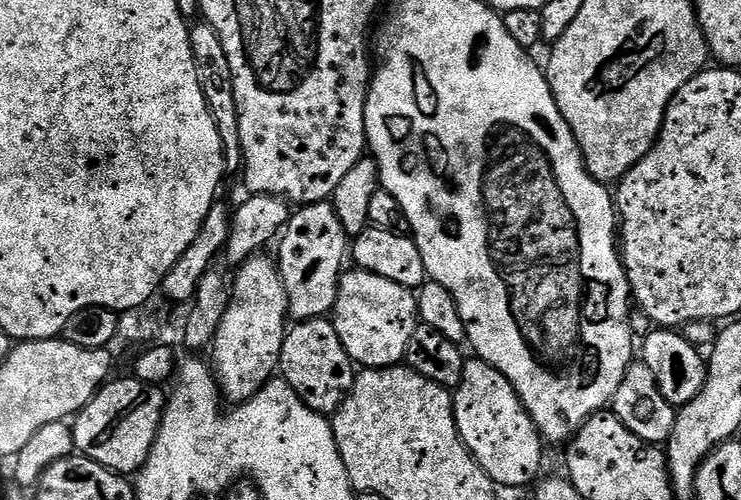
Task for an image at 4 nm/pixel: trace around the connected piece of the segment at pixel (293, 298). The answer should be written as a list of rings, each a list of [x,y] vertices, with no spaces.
[[[331,203],[297,207],[279,237],[279,244],[278,267],[288,295],[289,317],[296,322],[327,317],[336,304],[343,264],[344,260],[346,264],[346,253],[350,248],[350,237],[342,222],[338,222]]]

